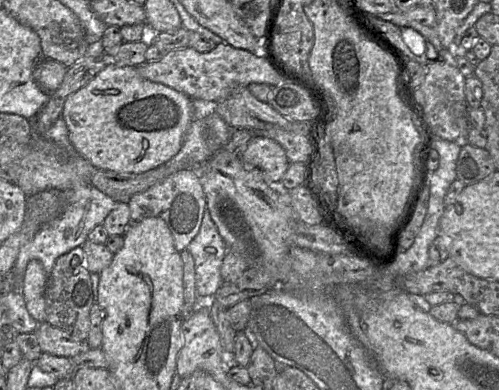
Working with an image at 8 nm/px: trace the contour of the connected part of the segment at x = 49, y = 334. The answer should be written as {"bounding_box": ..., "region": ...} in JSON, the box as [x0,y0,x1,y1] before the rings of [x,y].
{"bounding_box":[34,322,90,358],"region":[[[48,322],[40,323],[34,333],[43,353],[73,358],[90,349],[87,340],[72,337]]]}

